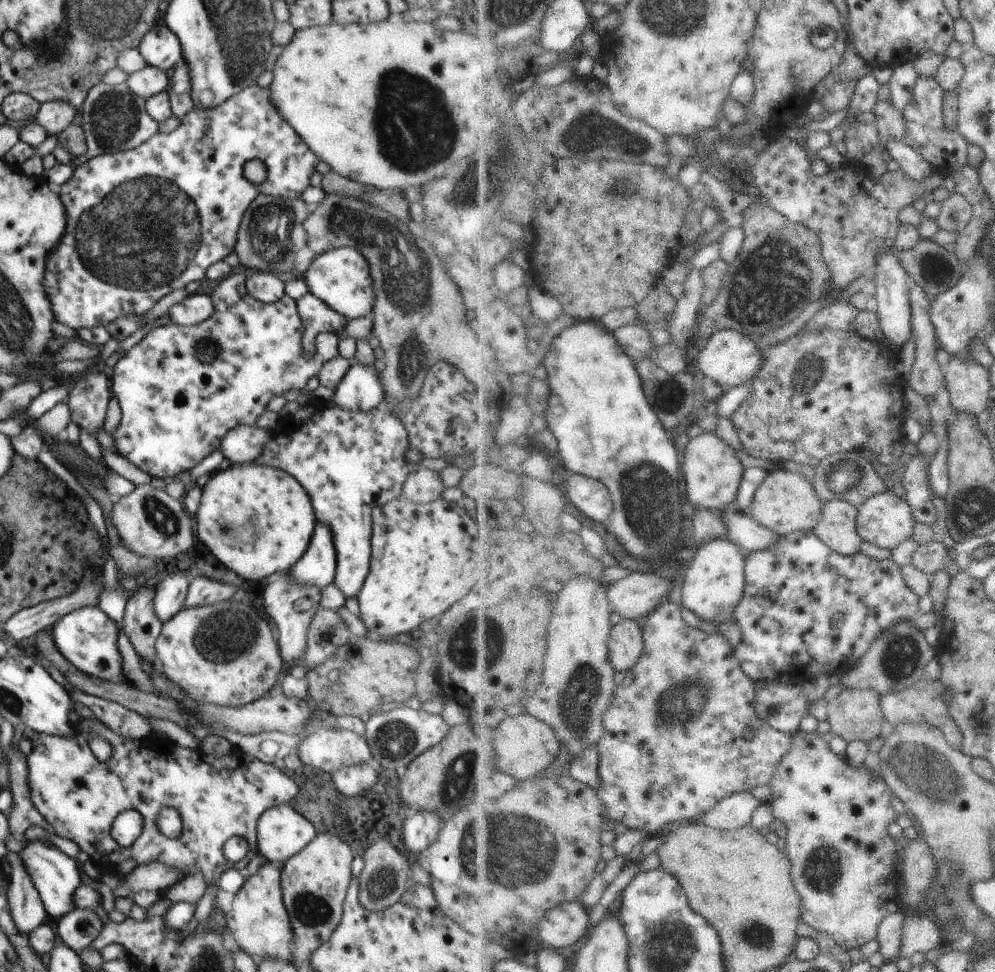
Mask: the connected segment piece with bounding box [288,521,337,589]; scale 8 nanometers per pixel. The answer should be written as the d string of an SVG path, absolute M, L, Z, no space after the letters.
M317 521L306 552L288 571L299 583L323 589L335 579L337 552L330 527Z

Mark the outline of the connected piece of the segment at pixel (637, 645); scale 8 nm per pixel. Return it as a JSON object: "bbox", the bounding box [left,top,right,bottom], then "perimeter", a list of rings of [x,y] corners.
{"bbox":[611,619,646,673],"perimeter":[[[624,619],[611,636],[611,659],[620,672],[627,673],[639,665],[646,650],[645,628],[634,619]]]}

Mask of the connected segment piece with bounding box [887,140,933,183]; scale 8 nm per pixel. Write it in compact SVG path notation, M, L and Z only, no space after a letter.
M895 140L887 144L891 156L897 160L905 173L919 183L924 183L933 173L931 164L910 146L906 140Z

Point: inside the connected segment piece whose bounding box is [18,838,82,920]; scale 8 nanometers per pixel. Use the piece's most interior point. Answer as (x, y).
(56, 875)

